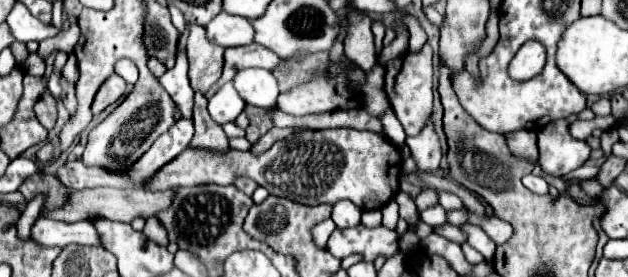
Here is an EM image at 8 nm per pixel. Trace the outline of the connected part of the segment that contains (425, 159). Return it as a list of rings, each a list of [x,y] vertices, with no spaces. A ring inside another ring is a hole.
[[[427,122],[427,126],[423,128],[423,132],[419,136],[409,136],[405,140],[405,144],[409,146],[413,160],[421,172],[431,172],[431,170],[439,168],[441,146],[439,146],[439,140],[437,140],[437,134],[435,134],[431,122]]]

